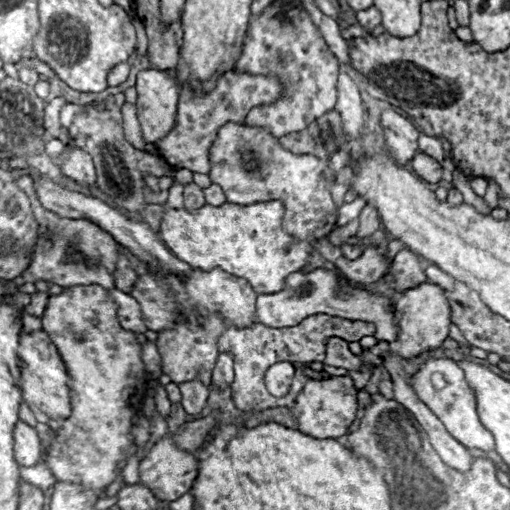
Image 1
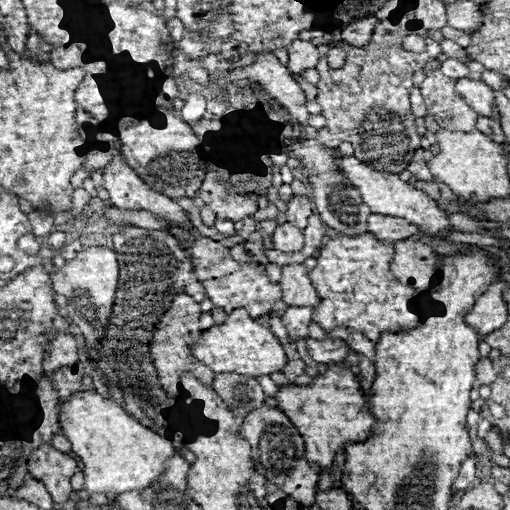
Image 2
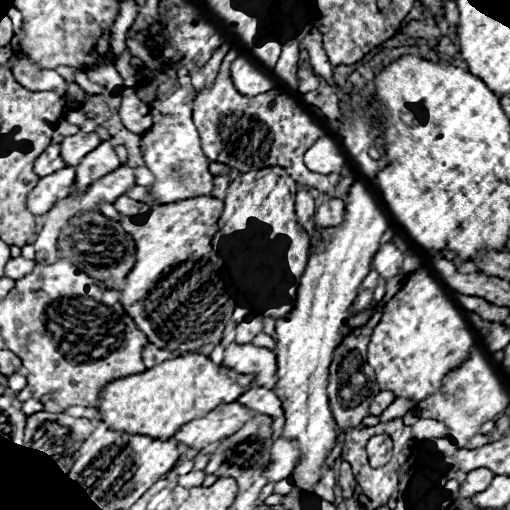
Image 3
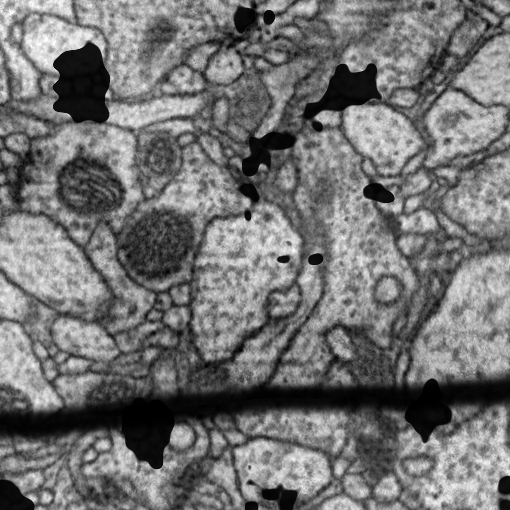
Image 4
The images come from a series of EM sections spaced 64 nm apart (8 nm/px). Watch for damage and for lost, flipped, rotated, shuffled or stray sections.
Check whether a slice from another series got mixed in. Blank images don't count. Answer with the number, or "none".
2

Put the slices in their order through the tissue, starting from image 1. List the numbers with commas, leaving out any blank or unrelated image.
1, 4, 3

